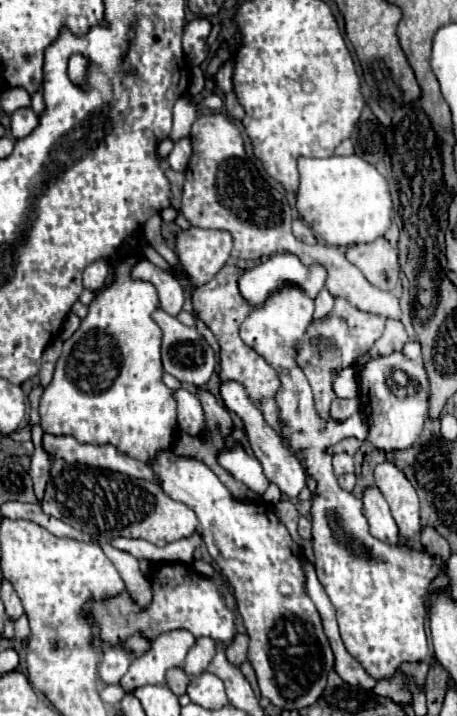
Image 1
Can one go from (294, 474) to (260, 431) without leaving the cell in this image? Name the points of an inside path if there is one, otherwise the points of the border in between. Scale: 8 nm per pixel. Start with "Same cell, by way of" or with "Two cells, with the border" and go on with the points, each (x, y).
Same cell, by way of (276, 455)

